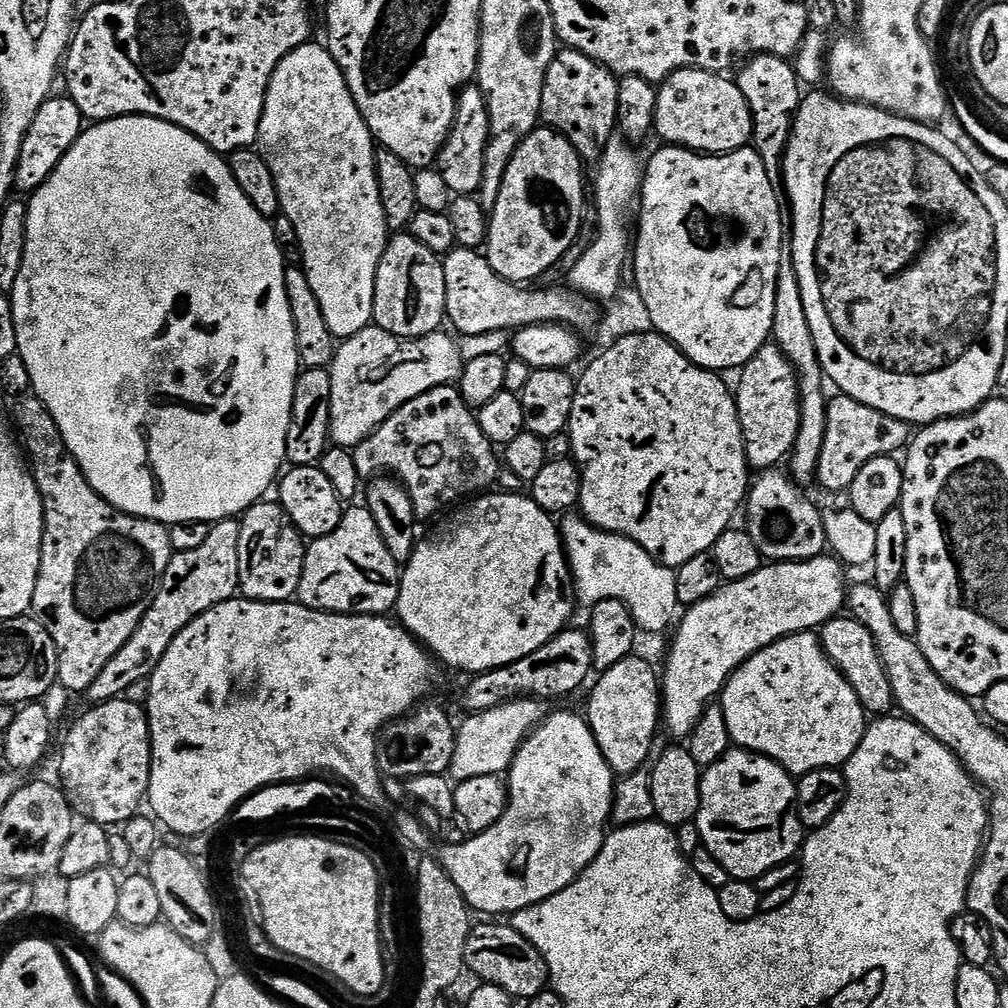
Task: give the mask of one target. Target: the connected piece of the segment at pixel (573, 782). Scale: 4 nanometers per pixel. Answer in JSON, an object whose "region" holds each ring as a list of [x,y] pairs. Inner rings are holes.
{"region":[[[556,712],[545,715],[543,724],[525,738],[506,773],[506,783],[508,807],[502,818],[490,830],[469,835],[461,844],[448,844],[438,853],[441,866],[469,909],[476,914],[485,912],[488,918],[507,917],[566,890],[598,858],[613,815],[618,777],[606,762],[587,719],[572,712]]]}

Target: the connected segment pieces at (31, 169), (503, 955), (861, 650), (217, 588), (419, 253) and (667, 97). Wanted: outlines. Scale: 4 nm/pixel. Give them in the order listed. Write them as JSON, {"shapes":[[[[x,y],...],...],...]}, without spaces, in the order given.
{"shapes":[[[[56,94],[46,101],[38,110],[38,114],[34,114],[34,122],[30,122],[30,130],[22,142],[16,167],[15,191],[31,194],[43,186],[46,178],[54,174],[58,162],[62,162],[62,158],[68,153],[70,146],[74,146],[74,142],[80,137],[85,127],[84,115],[78,110],[71,96]]],[[[477,923],[473,927],[470,938],[466,942],[466,958],[464,959],[464,963],[467,971],[469,973],[473,972],[478,978],[477,981],[498,986],[517,1001],[527,1002],[534,999],[539,992],[545,991],[549,987],[550,977],[548,975],[548,963],[544,961],[543,954],[521,932],[514,930],[511,923],[484,923],[488,924]]],[[[841,614],[833,620],[826,621],[824,627],[819,629],[818,635],[825,654],[836,663],[836,669],[848,679],[854,694],[858,694],[865,713],[876,718],[891,713],[894,701],[890,678],[886,674],[883,662],[880,661],[880,651],[870,630],[866,630],[866,626],[862,626],[862,622],[858,622],[851,615]]],[[[239,519],[218,520],[212,524],[206,542],[202,542],[202,546],[198,546],[198,550],[186,550],[173,555],[171,562],[166,566],[166,574],[160,579],[160,587],[156,589],[156,597],[146,610],[138,630],[134,630],[130,642],[126,642],[126,646],[122,646],[122,650],[118,650],[118,654],[114,654],[114,658],[110,658],[110,662],[106,662],[106,666],[102,666],[102,674],[98,674],[98,678],[94,678],[94,682],[87,690],[87,699],[92,699],[90,700],[92,702],[101,702],[115,697],[123,697],[130,690],[130,686],[134,686],[134,682],[148,680],[154,674],[158,662],[162,662],[166,650],[170,650],[170,642],[174,642],[174,638],[178,638],[178,634],[182,630],[186,630],[186,626],[190,626],[190,622],[194,622],[194,618],[206,614],[206,610],[218,606],[222,602],[233,599],[240,592],[239,537]]],[[[396,234],[389,239],[376,275],[372,319],[375,327],[404,340],[441,331],[446,320],[446,274],[443,259],[430,246],[422,246],[410,234]]],[[[683,68],[659,85],[656,97],[658,106],[656,107],[654,132],[657,137],[660,135],[664,139],[661,141],[665,145],[691,148],[692,151],[701,154],[723,154],[749,147],[752,138],[752,111],[742,90],[736,85],[735,79],[719,72]]]]}

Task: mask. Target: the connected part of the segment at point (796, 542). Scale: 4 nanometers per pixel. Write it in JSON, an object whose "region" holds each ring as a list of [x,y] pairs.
{"region":[[[764,470],[759,473],[760,476],[751,481],[746,497],[746,512],[748,508],[748,524],[746,523],[746,531],[750,534],[750,538],[754,538],[754,546],[758,546],[761,557],[768,562],[791,562],[793,560],[812,560],[815,556],[825,555],[828,548],[826,530],[824,529],[824,512],[821,509],[816,509],[816,504],[807,496],[805,489],[801,485],[795,483],[787,471],[784,470]]]}

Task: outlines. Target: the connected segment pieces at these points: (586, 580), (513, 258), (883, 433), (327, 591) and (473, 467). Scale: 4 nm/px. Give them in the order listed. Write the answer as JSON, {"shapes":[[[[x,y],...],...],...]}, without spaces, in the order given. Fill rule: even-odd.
{"shapes":[[[[568,514],[563,520],[559,530],[564,538],[568,564],[574,573],[579,605],[591,608],[602,601],[621,601],[630,609],[641,633],[658,634],[668,626],[670,628],[680,610],[677,600],[677,571],[658,563],[628,536],[593,528],[592,523],[584,519],[583,515]]],[[[537,126],[506,166],[498,202],[490,210],[486,255],[504,280],[523,285],[536,282],[575,242],[585,223],[584,171],[586,165],[568,139],[547,126]]],[[[833,395],[826,410],[826,438],[818,458],[816,480],[828,492],[847,493],[858,470],[862,470],[866,462],[899,453],[899,448],[901,451],[909,440],[910,426],[905,420],[890,418],[890,414],[882,414],[882,410],[874,410],[849,396]]],[[[366,506],[349,507],[338,522],[338,530],[307,545],[296,596],[299,603],[319,612],[384,616],[395,609],[401,571],[401,565],[386,550],[370,510]]],[[[456,386],[435,388],[406,402],[406,406],[390,414],[390,418],[386,418],[386,422],[382,422],[382,426],[378,426],[374,434],[370,434],[370,438],[356,447],[352,457],[361,478],[380,478],[391,474],[399,480],[410,494],[414,510],[421,521],[438,515],[443,508],[451,509],[477,494],[487,493],[497,483],[502,469],[497,449],[488,441],[486,434],[482,434],[477,413],[468,407]]]]}

